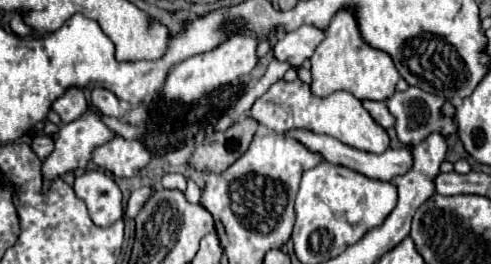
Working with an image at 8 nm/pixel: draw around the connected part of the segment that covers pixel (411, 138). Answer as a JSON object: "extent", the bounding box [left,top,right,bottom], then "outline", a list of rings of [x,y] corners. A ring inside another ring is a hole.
{"extent":[385,87,457,145],"outline":[[[409,87],[407,91],[395,91],[391,97],[385,99],[391,115],[395,117],[395,133],[397,139],[403,145],[419,145],[423,139],[427,139],[431,133],[439,133],[443,137],[449,137],[457,131],[457,123],[453,117],[443,113],[443,105],[447,103],[447,99],[431,95],[419,87]]]}

